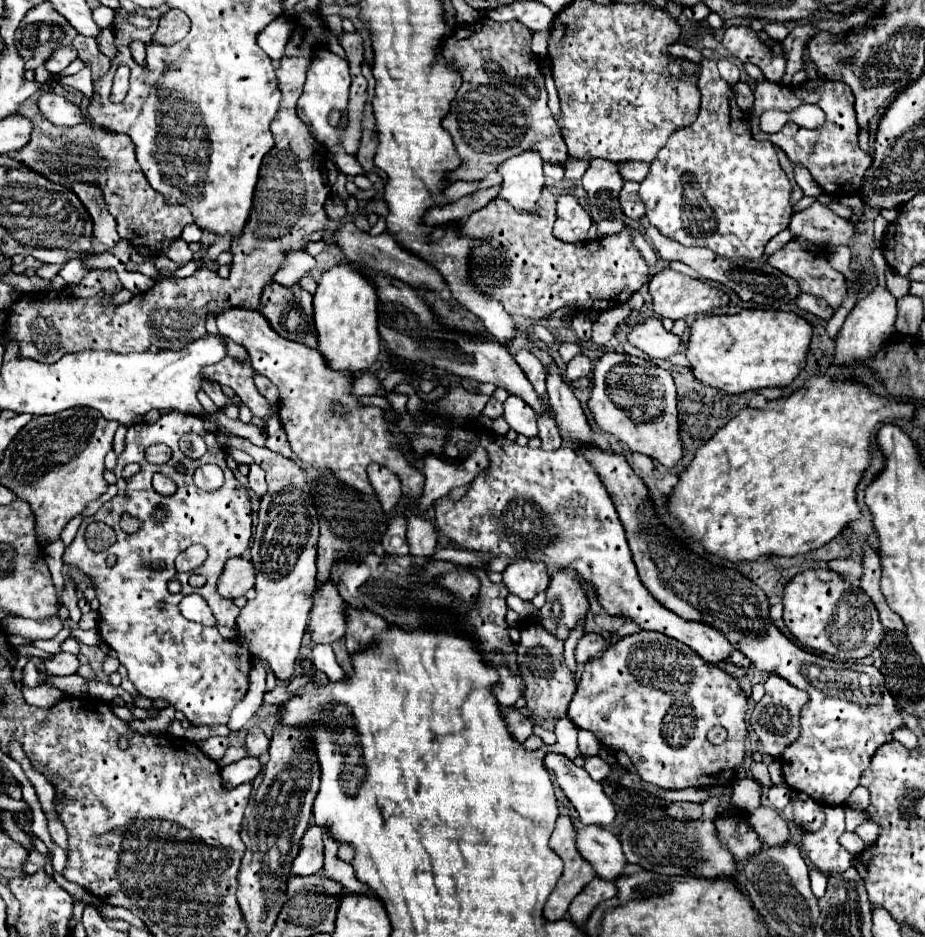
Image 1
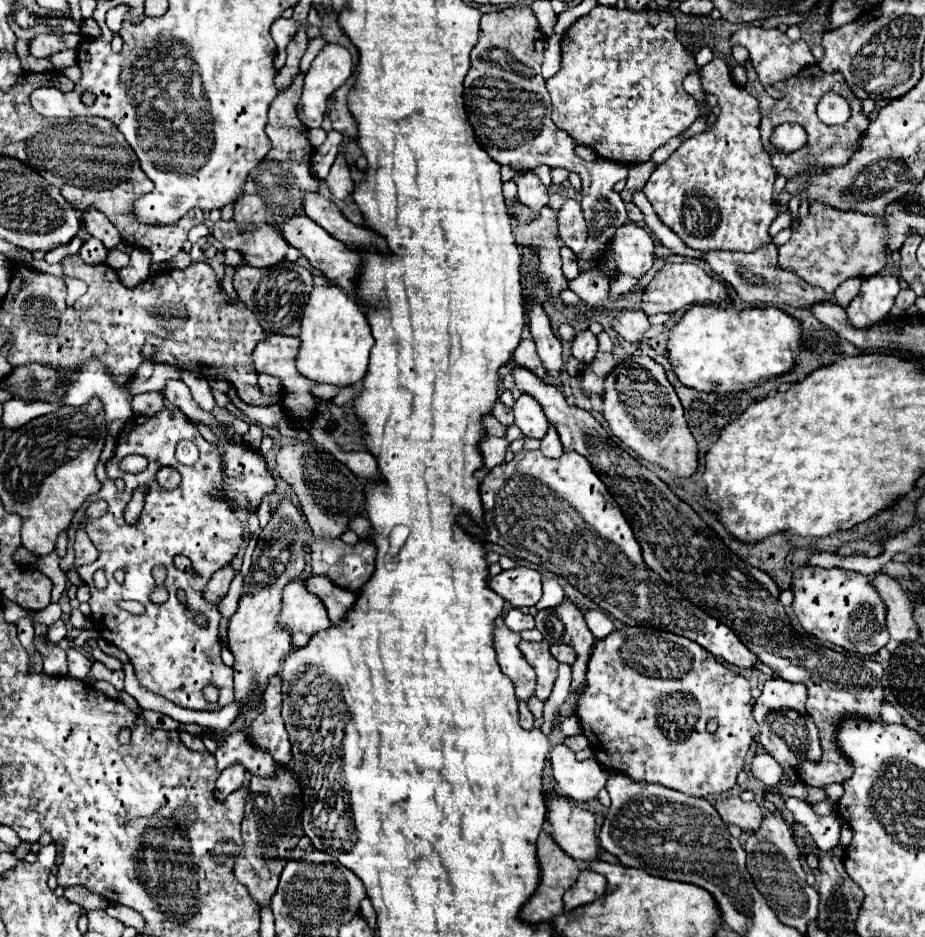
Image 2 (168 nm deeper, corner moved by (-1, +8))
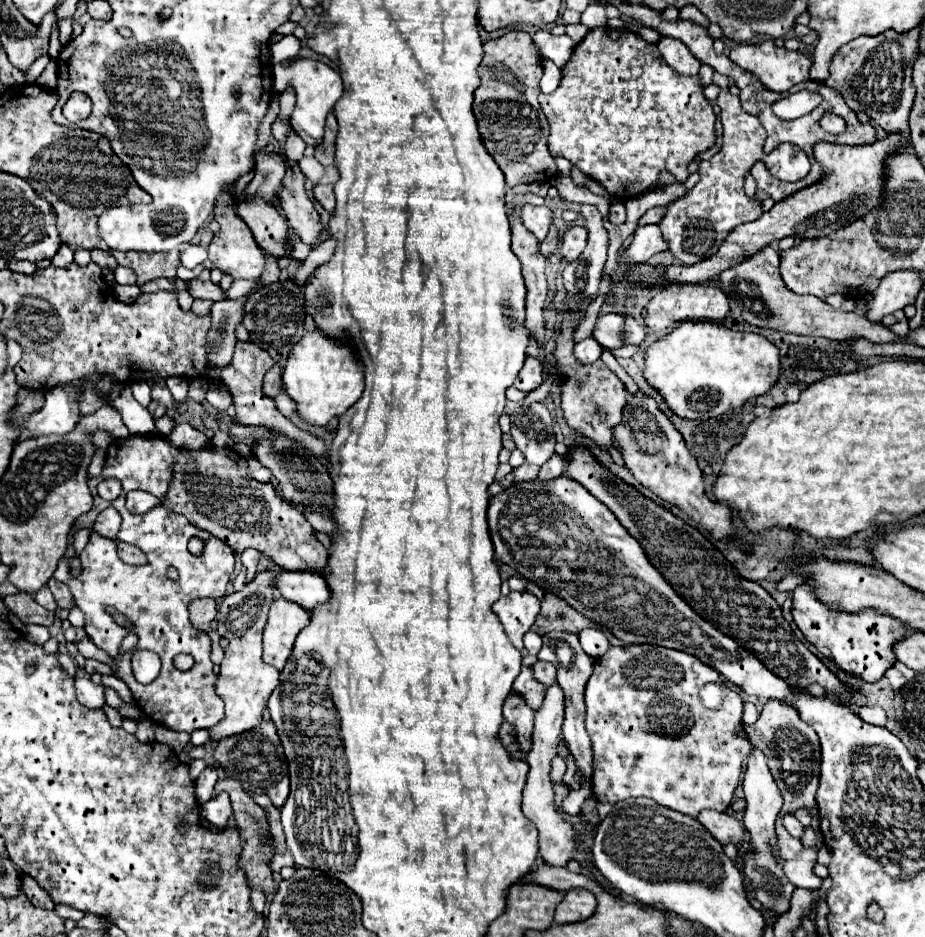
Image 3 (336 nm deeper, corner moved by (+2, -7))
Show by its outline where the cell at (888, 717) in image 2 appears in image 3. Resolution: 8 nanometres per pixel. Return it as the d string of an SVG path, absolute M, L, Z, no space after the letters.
M862 706L858 710L858 716L864 722L870 722L874 726L884 726L886 724L886 712L880 706Z

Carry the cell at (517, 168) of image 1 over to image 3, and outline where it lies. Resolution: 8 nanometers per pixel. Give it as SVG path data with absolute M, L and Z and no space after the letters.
M528 204L520 210L520 216L522 216L524 226L534 232L538 242L542 242L546 238L548 228L552 226L552 220L554 220L554 214L548 206L530 206Z

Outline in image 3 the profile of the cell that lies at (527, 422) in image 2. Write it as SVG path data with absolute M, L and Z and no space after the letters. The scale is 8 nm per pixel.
M540 402L520 406L510 414L512 440L530 464L542 466L550 460L556 446L554 422L548 408Z

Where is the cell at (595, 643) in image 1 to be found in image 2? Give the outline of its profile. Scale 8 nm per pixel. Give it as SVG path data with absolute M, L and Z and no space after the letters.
M557 643L557 645L553 645L553 647L551 647L551 655L557 657L559 663L569 663L569 665L577 659L577 653L575 653L569 645L565 645L565 643Z

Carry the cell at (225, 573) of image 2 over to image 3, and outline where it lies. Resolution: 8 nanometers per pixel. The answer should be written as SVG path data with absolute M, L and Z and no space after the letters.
M192 600L188 604L188 612L190 612L190 622L196 630L208 632L210 622L216 618L216 602L214 600Z

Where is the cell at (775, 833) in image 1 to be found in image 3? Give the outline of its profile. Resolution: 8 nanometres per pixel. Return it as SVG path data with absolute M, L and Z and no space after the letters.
M704 810L696 816L700 824L720 842L720 844L738 844L744 840L744 826L728 812Z

